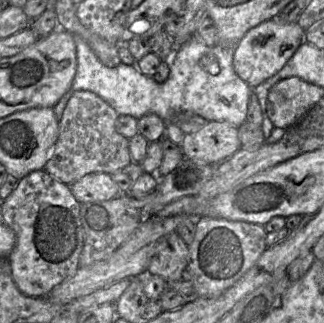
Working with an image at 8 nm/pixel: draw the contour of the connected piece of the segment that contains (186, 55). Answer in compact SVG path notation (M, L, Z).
M73 35L77 69L71 89L53 107L59 121L71 95L80 90L90 91L101 97L120 115L136 119L156 114L165 122L174 122L182 113L194 113L210 121L228 122L240 127L245 121L252 88L244 82L233 68L233 48L220 45L208 47L194 38L174 50L170 58L167 80L157 83L145 76L136 65L119 64L106 67L96 57L90 46L78 35Z

